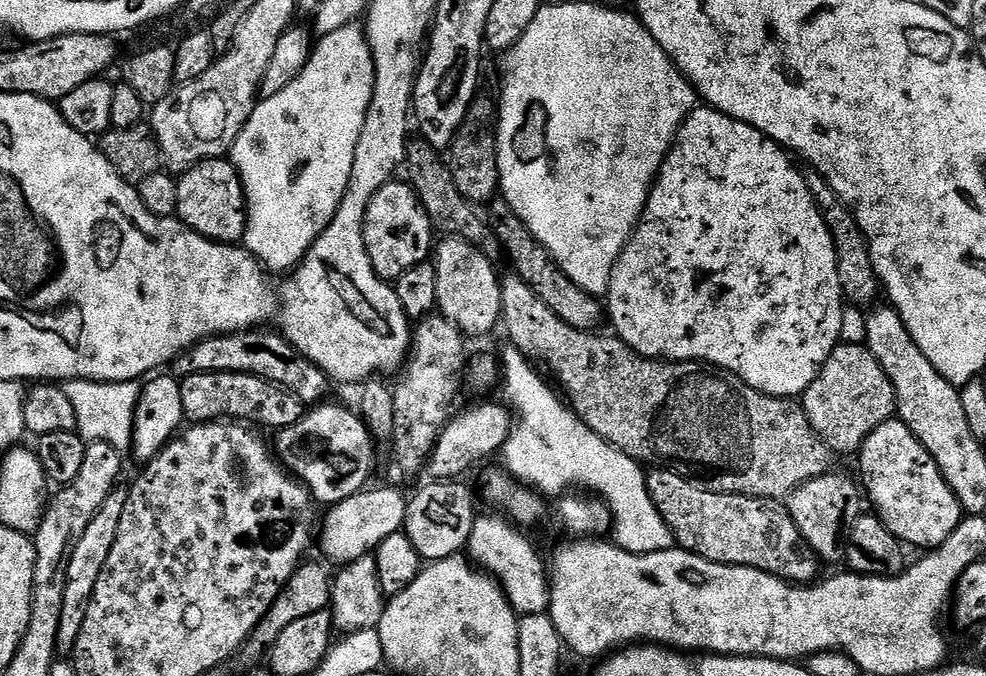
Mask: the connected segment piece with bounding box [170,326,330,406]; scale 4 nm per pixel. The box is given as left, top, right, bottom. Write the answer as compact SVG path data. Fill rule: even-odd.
M267 327L251 329L247 332L232 332L228 336L211 336L202 342L198 342L193 348L189 348L183 356L177 356L170 365L171 371L177 377L183 378L190 376L194 372L235 372L246 376L254 376L261 381L267 382L273 386L279 386L285 392L291 392L301 405L315 406L325 399L324 396L330 387L330 381L326 373L320 368L314 366L314 362L310 362L310 358L306 358L294 345L281 336L279 331L269 330Z

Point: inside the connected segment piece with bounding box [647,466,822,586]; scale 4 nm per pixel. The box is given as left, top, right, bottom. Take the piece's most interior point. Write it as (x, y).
(745, 530)

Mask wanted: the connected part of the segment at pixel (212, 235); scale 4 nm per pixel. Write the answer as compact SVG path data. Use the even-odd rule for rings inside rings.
M217 158L193 164L177 179L176 185L176 216L187 228L211 240L219 240L222 244L243 241L244 227L248 224L248 198L244 194L244 183L231 159Z

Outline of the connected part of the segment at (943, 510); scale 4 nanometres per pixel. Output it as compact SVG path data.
M893 418L878 426L874 434L866 438L866 442L860 447L858 453L860 459L860 472L864 475L862 488L867 499L876 503L875 511L878 513L884 525L896 535L905 545L920 550L931 550L940 547L954 534L956 527L960 525L962 519L962 509L958 498L950 490L946 478L938 470L934 458L924 448L922 442L905 426L898 418Z

